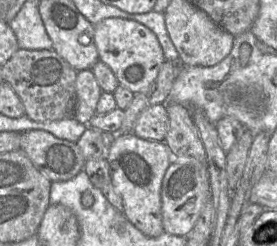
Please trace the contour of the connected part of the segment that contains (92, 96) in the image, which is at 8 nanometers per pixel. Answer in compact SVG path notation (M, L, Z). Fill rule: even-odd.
M91 69L77 72L76 91L77 100L73 117L87 125L97 114L96 107L103 92Z

